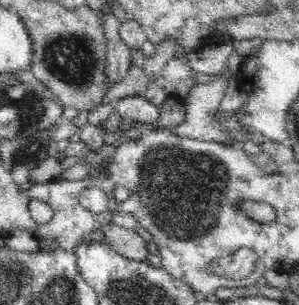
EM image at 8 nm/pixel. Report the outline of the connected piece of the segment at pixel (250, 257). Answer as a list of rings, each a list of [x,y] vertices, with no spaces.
[[[242,247],[234,254],[213,260],[209,266],[213,274],[218,274],[230,280],[248,278],[258,262],[258,254],[254,250]]]

